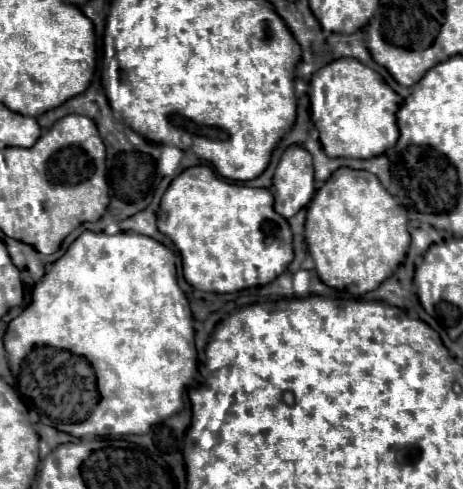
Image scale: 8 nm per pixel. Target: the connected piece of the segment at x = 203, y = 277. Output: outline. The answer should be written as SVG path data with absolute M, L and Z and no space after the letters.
M196 165L182 171L166 189L158 209L158 229L172 239L182 257L184 279L200 291L234 293L256 285L268 285L282 275L294 259L292 231L288 221L272 207L274 197L268 189L254 189L220 179L208 165Z

